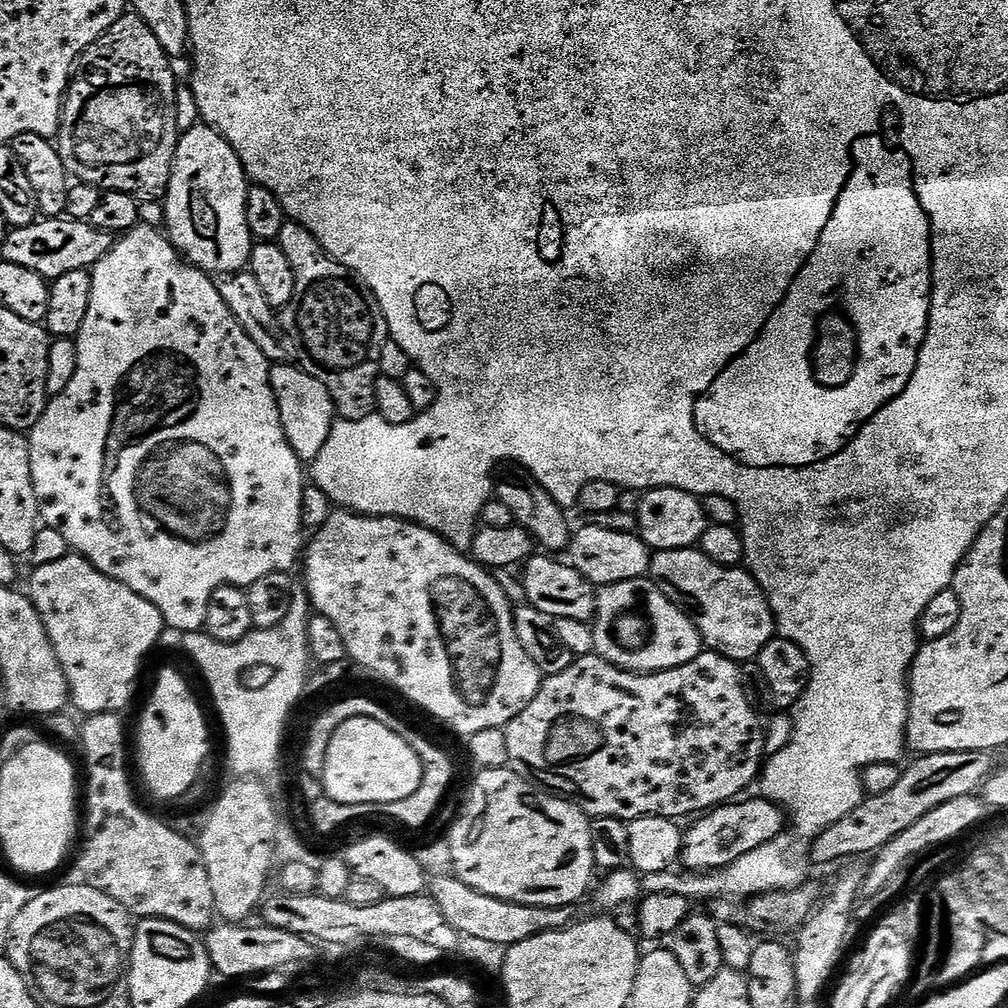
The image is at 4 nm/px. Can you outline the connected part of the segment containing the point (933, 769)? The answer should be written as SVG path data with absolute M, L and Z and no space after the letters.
M929 752L916 758L909 768L900 773L898 783L886 794L865 795L863 802L854 806L846 818L838 818L834 826L826 826L810 845L810 860L816 864L836 864L853 858L871 857L886 842L898 838L902 830L914 826L922 814L930 814L934 806L950 802L950 798L962 798L979 793L985 780L992 775L994 759L991 752Z

